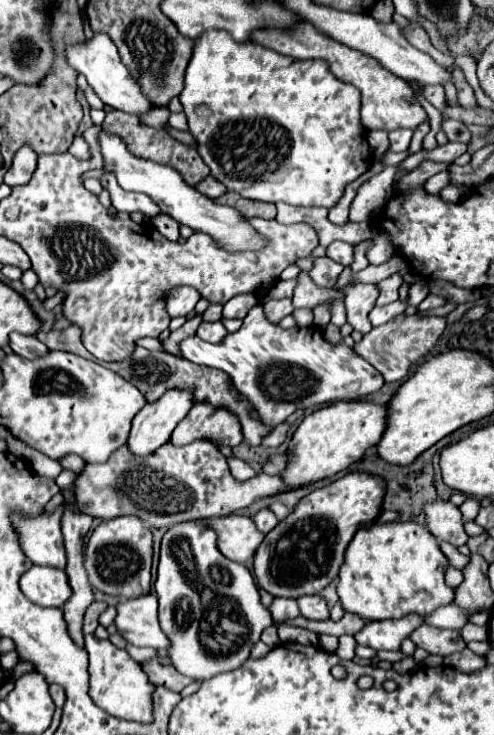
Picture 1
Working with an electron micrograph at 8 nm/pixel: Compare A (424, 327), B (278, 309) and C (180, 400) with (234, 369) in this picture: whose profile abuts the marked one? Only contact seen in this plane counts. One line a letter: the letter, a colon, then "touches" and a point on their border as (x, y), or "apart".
A: touches (369, 362)
B: touches (265, 315)
C: apart

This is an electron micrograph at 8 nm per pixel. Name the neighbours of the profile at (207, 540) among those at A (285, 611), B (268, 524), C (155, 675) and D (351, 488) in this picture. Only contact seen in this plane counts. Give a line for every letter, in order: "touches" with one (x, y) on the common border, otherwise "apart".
A: touches (269, 615)
B: apart
C: touches (181, 673)
D: touches (255, 580)

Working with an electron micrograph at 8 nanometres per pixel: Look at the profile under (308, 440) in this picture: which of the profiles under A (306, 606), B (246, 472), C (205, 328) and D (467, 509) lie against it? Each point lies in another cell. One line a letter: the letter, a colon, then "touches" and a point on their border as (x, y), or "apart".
A: apart
B: apart
C: apart
D: apart

